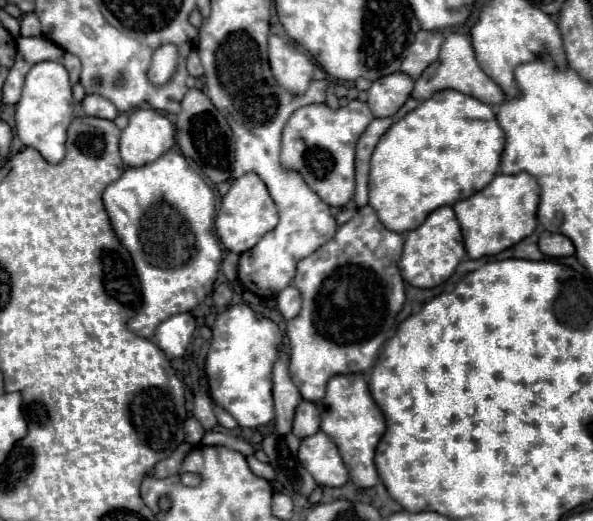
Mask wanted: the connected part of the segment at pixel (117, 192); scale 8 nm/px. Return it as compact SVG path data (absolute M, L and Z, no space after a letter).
M168 150L150 164L128 168L104 190L102 198L114 232L132 254L140 274L144 304L128 326L152 338L152 330L168 314L192 310L214 288L222 262L222 248L214 234L214 192L180 152Z

